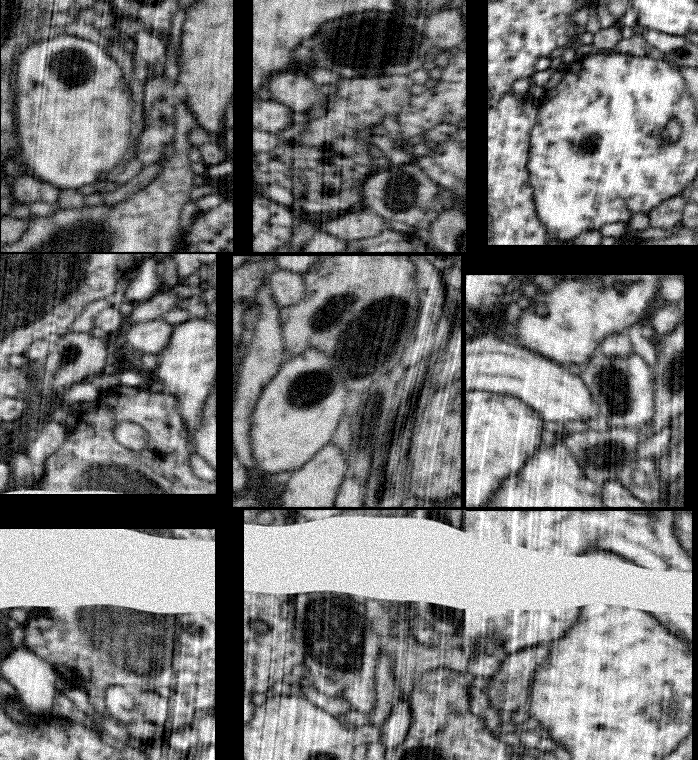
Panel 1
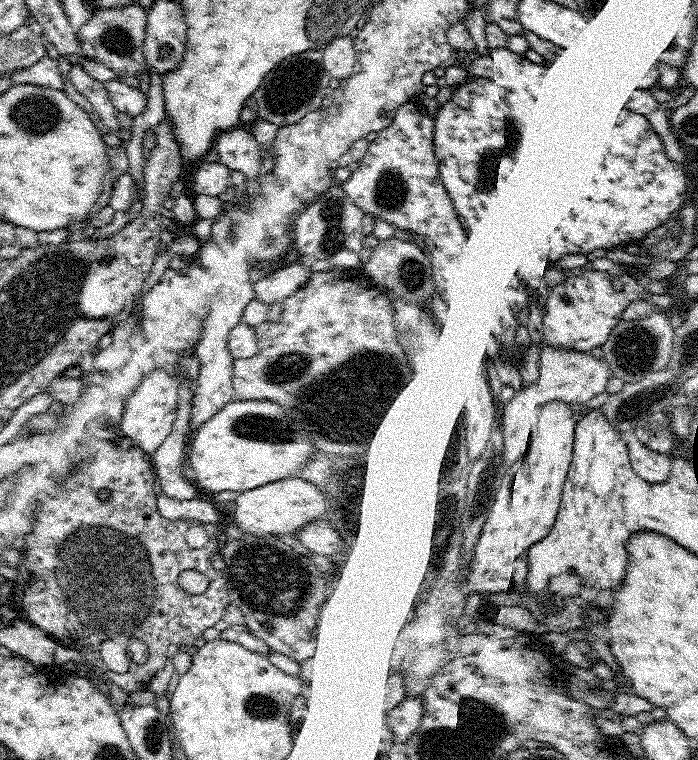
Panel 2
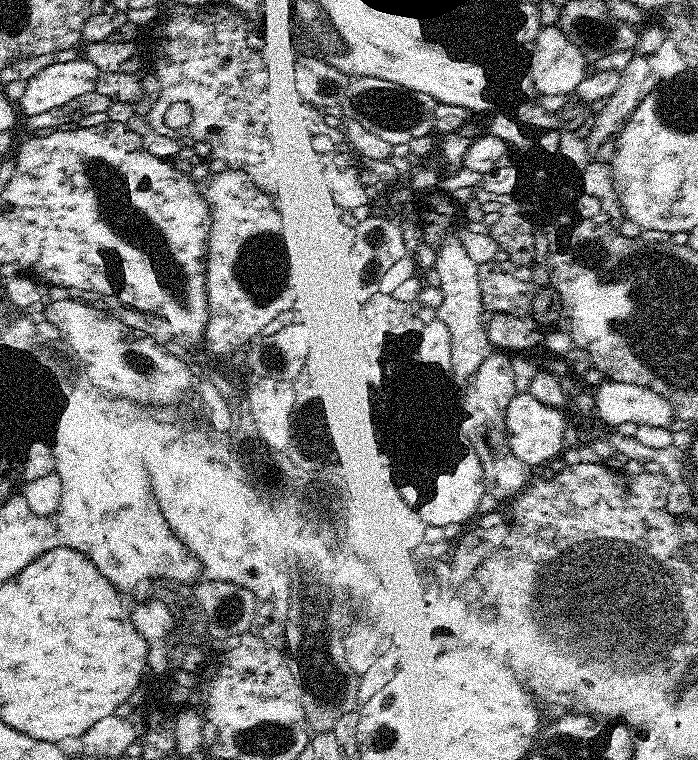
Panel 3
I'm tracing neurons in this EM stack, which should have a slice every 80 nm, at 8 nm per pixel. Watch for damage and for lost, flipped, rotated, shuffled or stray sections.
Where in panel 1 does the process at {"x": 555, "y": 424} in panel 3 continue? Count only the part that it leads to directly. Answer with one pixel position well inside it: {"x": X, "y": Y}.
{"x": 198, "y": 353}

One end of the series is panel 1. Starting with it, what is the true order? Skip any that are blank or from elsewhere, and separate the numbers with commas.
1, 2, 3

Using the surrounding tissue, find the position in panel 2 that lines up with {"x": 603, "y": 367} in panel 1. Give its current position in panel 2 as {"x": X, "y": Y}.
{"x": 624, "y": 336}

